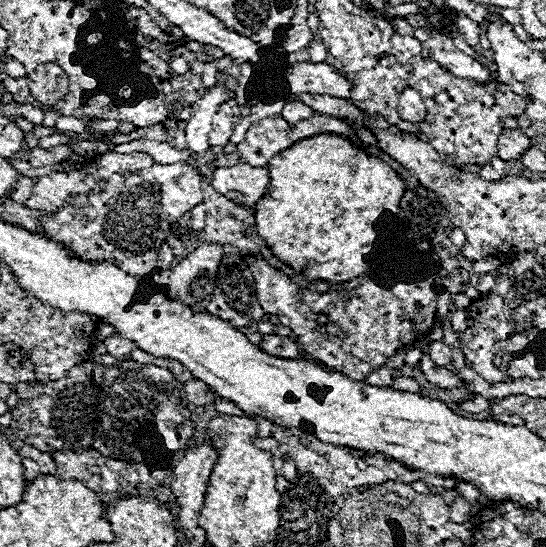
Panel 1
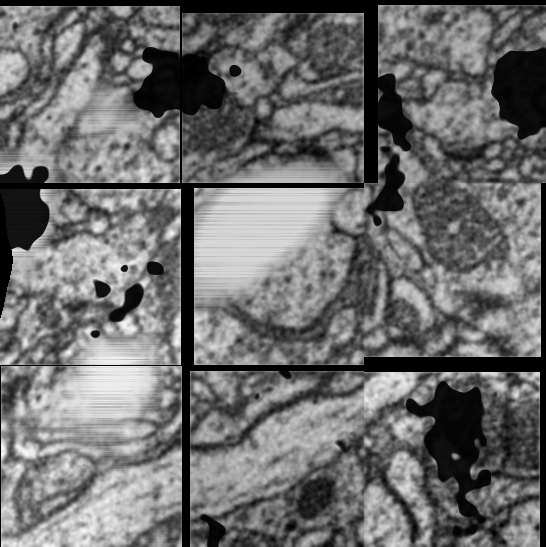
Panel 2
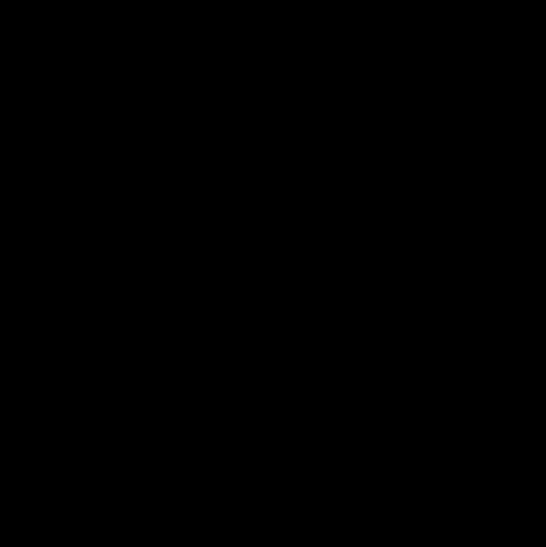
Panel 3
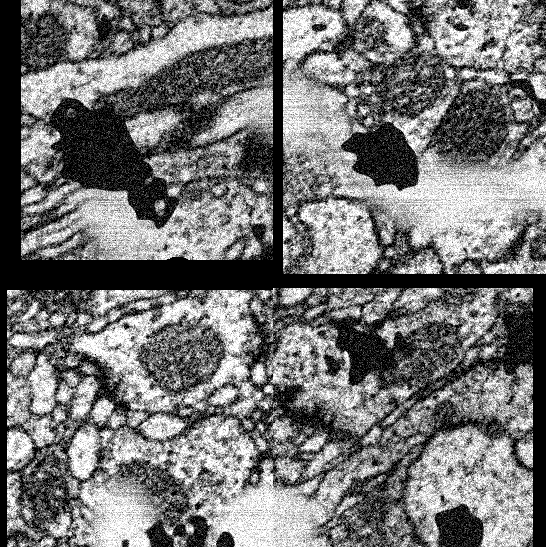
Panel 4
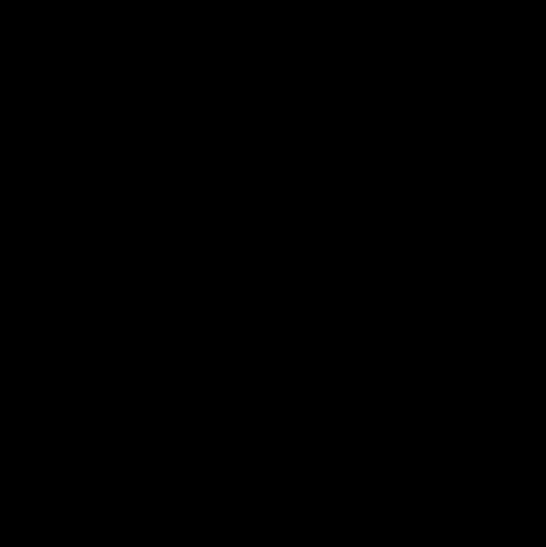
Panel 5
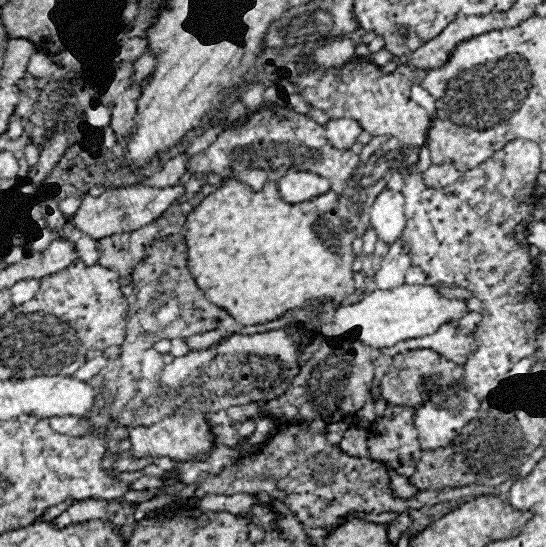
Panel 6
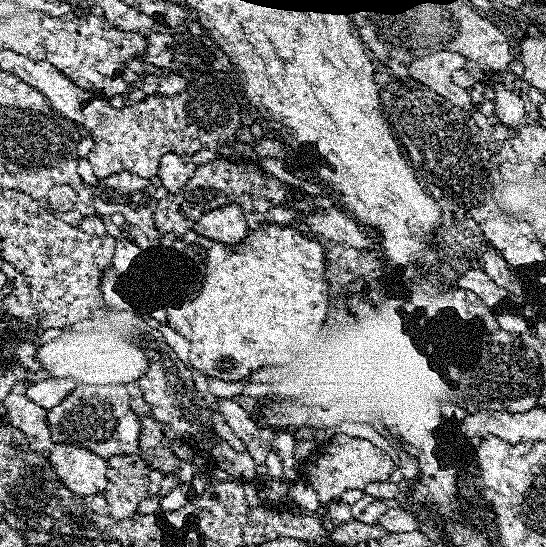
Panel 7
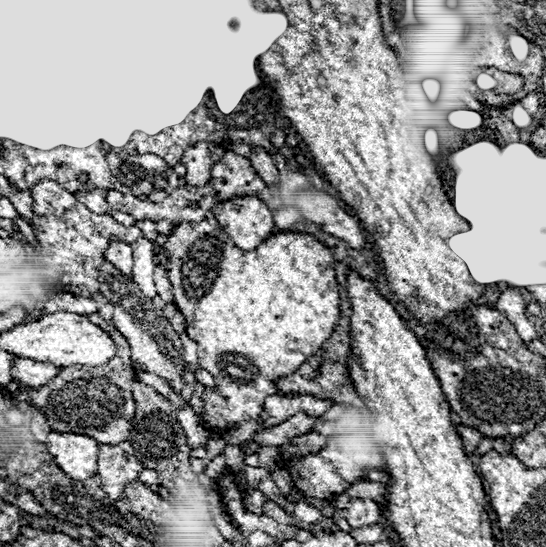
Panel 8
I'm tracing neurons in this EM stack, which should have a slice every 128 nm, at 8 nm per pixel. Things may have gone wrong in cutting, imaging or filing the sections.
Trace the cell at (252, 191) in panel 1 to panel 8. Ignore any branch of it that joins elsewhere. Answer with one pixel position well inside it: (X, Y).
(248, 220)

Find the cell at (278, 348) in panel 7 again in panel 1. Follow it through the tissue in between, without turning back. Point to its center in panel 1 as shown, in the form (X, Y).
(329, 208)

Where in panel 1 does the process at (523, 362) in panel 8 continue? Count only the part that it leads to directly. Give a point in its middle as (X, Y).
(490, 345)

